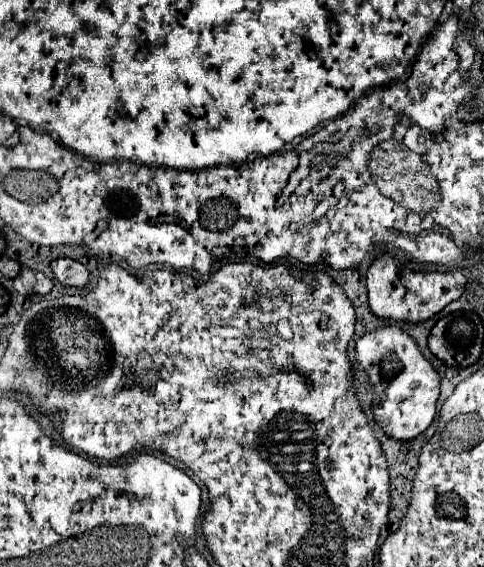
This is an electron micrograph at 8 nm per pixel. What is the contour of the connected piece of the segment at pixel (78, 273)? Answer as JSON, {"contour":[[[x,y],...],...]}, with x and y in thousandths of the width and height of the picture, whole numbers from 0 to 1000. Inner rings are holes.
{"contour":[[[114,457],[105,464],[105,474],[114,481],[114,489],[143,506],[180,506],[184,499],[184,478],[171,464],[155,460],[155,457]]]}

